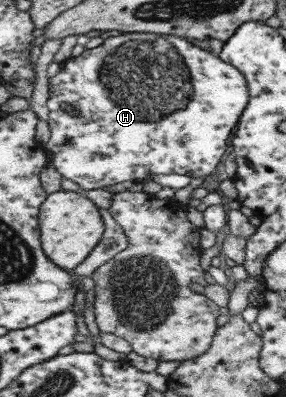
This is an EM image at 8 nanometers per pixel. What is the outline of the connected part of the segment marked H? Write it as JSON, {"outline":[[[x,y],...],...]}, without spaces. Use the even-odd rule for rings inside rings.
{"outline":[[[132,32],[120,33],[105,39],[100,46],[91,50],[84,50],[77,58],[69,58],[61,64],[60,71],[50,80],[50,98],[48,100],[51,116],[49,125],[51,136],[44,144],[50,158],[51,165],[63,176],[80,186],[80,191],[103,189],[127,180],[141,181],[150,174],[182,174],[190,177],[207,176],[211,174],[217,164],[223,160],[227,152],[229,132],[237,126],[239,118],[249,100],[247,83],[241,75],[241,70],[231,63],[223,62],[220,56],[213,52],[203,50],[201,46],[193,46],[185,37],[175,35],[162,35],[159,33]],[[64,104],[72,104],[77,109],[77,114],[69,114],[63,110]]]}

